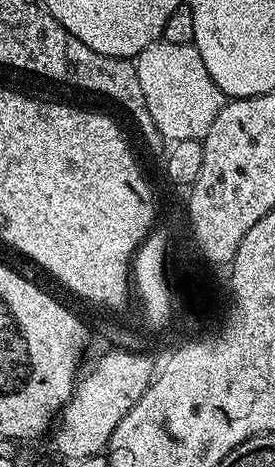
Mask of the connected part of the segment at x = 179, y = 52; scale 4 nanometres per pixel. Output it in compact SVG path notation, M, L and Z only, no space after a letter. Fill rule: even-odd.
M150 44L144 52L134 57L137 75L141 80L142 93L145 94L145 106L149 108L153 122L167 142L181 140L202 140L204 134L213 126L213 118L223 109L225 97L223 91L209 78L209 70L201 62L201 54L194 44Z

